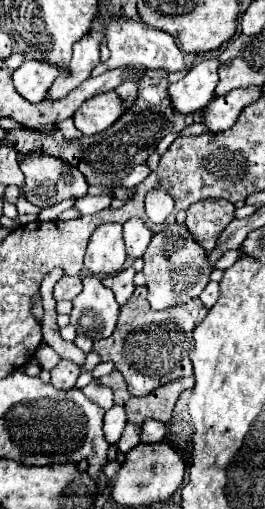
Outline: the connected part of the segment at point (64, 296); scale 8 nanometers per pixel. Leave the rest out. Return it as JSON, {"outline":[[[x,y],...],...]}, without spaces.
{"outline":[[[62,276],[54,286],[56,300],[74,300],[80,294],[80,278],[78,276]]]}

